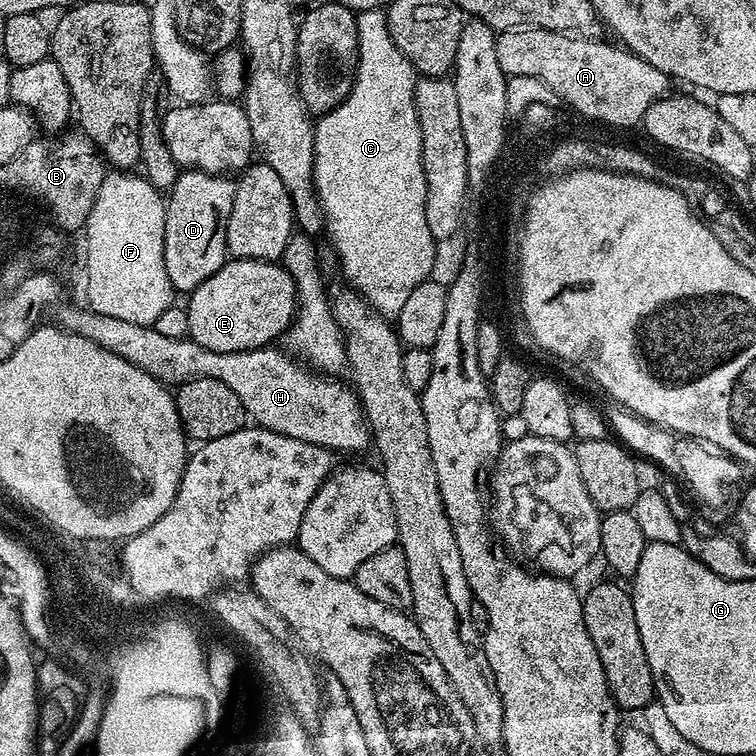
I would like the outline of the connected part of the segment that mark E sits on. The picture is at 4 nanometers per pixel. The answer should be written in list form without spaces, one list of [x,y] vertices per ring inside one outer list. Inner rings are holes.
[[[229,259],[187,297],[188,336],[219,352],[267,348],[283,337],[295,316],[295,284],[288,269],[270,260]]]

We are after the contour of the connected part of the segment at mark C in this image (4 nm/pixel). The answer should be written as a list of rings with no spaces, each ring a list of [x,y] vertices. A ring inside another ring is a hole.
[[[379,8],[356,12],[358,58],[356,76],[348,96],[334,110],[323,113],[314,124],[312,181],[320,199],[322,224],[328,228],[332,248],[340,259],[343,279],[357,289],[381,316],[395,318],[410,298],[414,286],[433,275],[438,242],[426,226],[426,174],[422,162],[422,130],[416,113],[418,73],[394,46],[388,17]]]

